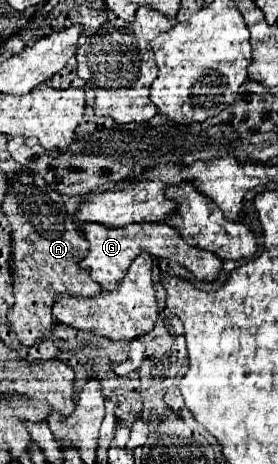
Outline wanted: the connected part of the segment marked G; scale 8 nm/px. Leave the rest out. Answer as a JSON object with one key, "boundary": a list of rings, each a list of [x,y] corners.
{"boundary":[[[81,223],[81,231],[85,233],[91,247],[87,251],[87,257],[83,257],[79,261],[79,265],[83,269],[87,269],[93,277],[93,281],[97,281],[103,289],[115,289],[117,283],[123,279],[127,267],[131,265],[131,259],[135,259],[135,255],[139,255],[139,253],[173,259],[173,261],[185,265],[197,279],[203,279],[203,281],[215,279],[223,265],[215,253],[187,245],[183,241],[183,237],[179,235],[179,229],[175,229],[167,223],[131,223],[125,227],[107,227],[101,223]]]}

